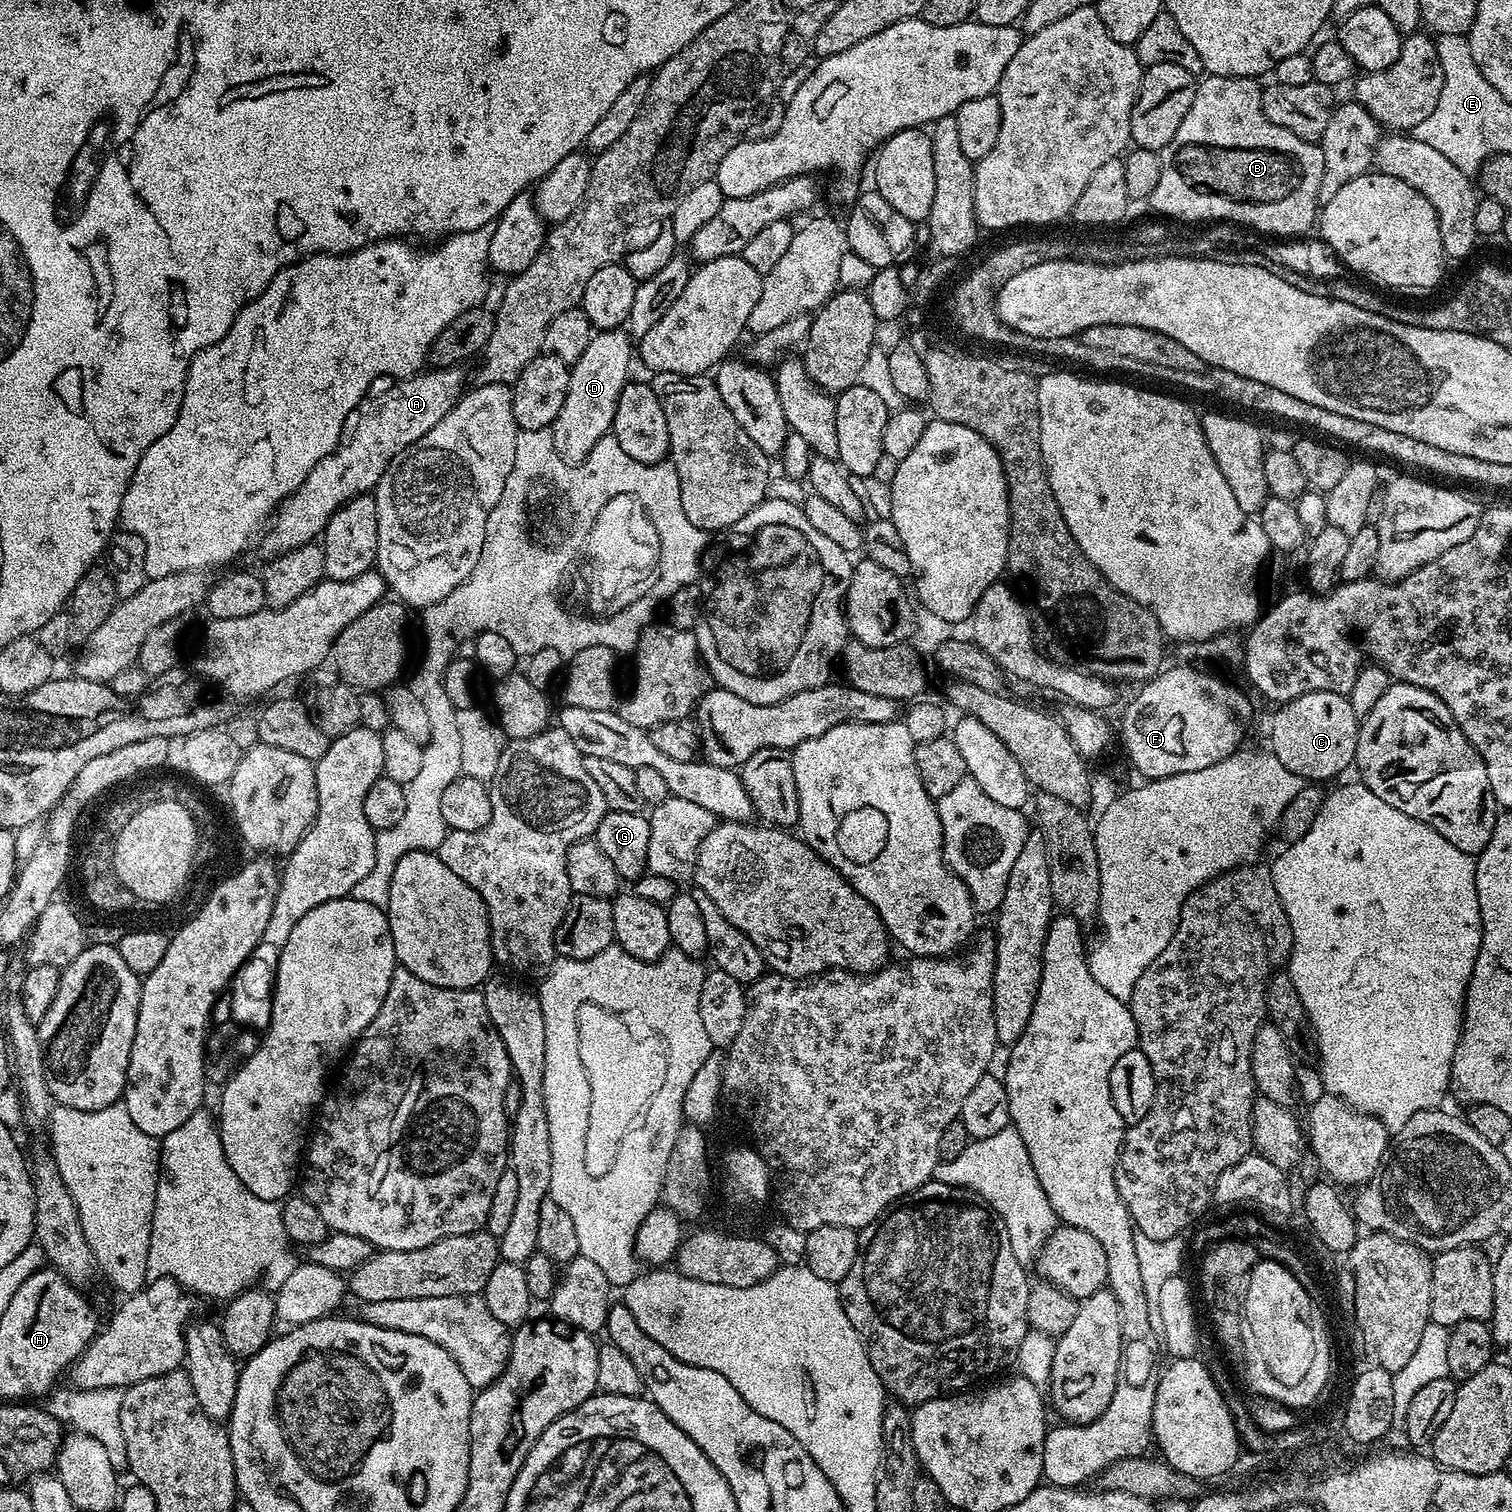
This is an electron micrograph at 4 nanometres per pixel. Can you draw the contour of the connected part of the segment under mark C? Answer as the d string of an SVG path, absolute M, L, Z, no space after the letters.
M1311 692L1279 705L1272 716L1270 751L1287 770L1305 782L1332 780L1339 772L1353 767L1360 720L1354 714L1347 695L1338 692Z

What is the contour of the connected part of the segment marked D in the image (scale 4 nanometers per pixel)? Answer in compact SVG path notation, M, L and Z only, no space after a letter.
M623 327L608 332L597 331L590 346L582 350L582 358L570 368L570 382L566 402L558 410L558 418L550 425L554 446L561 460L567 464L580 464L590 450L598 446L603 436L609 435L614 422L614 410L625 384L629 383L628 367L634 364L634 340Z

